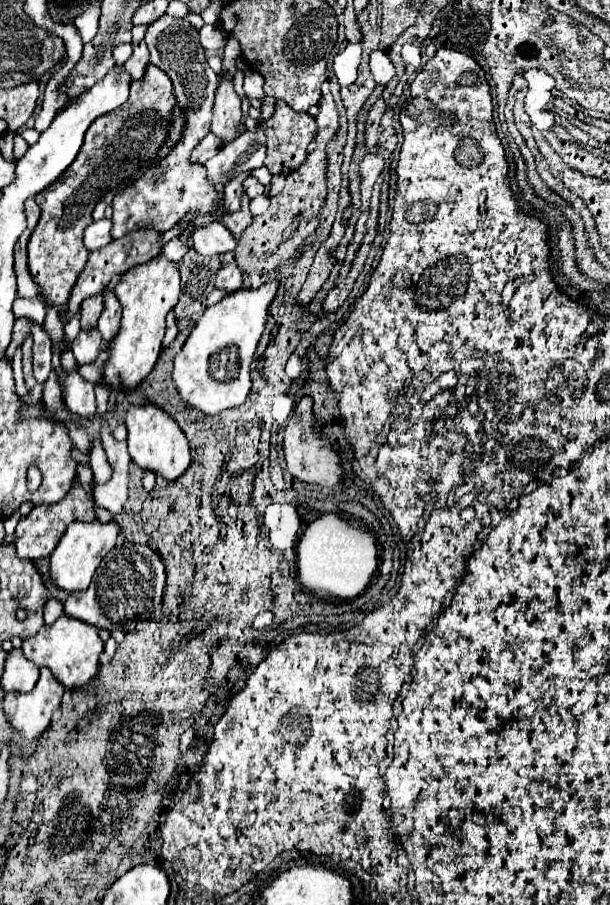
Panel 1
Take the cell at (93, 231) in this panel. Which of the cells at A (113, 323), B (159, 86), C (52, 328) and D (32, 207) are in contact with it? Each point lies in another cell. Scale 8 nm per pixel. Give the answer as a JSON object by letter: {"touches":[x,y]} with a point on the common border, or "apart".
{"A":"apart","B":{"touches":[83,235]},"C":"apart","D":"apart"}

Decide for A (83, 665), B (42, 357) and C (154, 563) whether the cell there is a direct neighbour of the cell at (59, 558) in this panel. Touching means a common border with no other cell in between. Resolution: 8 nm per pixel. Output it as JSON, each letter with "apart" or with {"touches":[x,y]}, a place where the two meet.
{"A":"apart","B":"apart","C":{"touches":[96,569]}}

